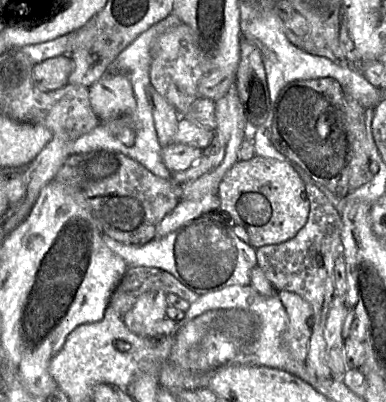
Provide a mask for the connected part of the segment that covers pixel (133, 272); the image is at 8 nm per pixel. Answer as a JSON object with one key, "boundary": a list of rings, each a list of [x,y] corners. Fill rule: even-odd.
{"boundary":[[[136,266],[128,267],[111,296],[110,305],[123,317],[140,295],[151,290],[175,293],[190,304],[201,296],[168,271],[157,267]]]}

